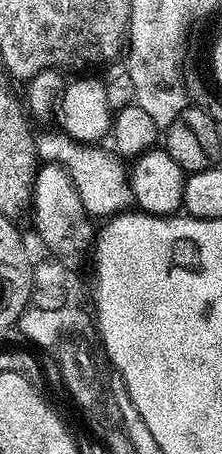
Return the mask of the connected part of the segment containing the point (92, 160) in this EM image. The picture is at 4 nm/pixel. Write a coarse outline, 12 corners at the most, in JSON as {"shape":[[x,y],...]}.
{"shape":[[62,130],[38,159],[65,168],[92,217],[134,201],[124,161]]}

